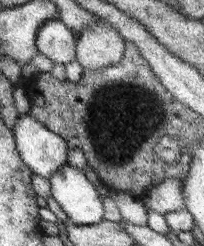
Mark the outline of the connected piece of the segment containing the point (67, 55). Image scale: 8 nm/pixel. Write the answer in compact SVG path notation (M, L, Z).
M61 19L47 20L37 28L35 44L39 54L43 54L54 64L63 66L76 60L78 36L74 30L69 29Z

